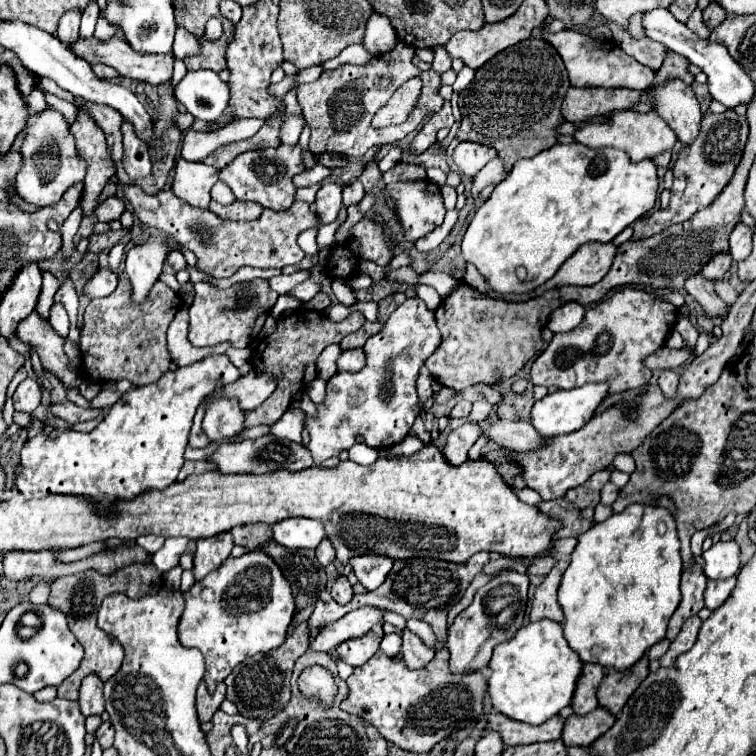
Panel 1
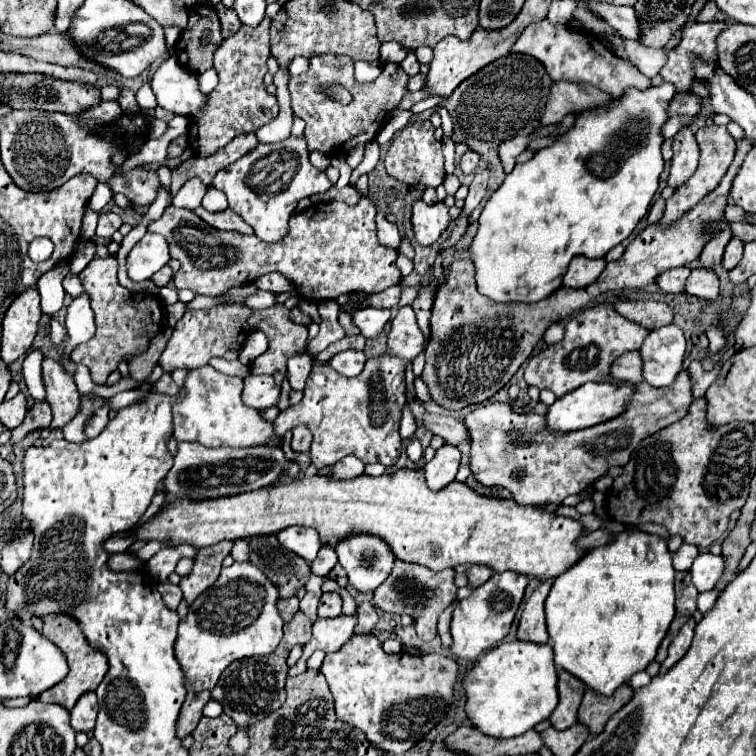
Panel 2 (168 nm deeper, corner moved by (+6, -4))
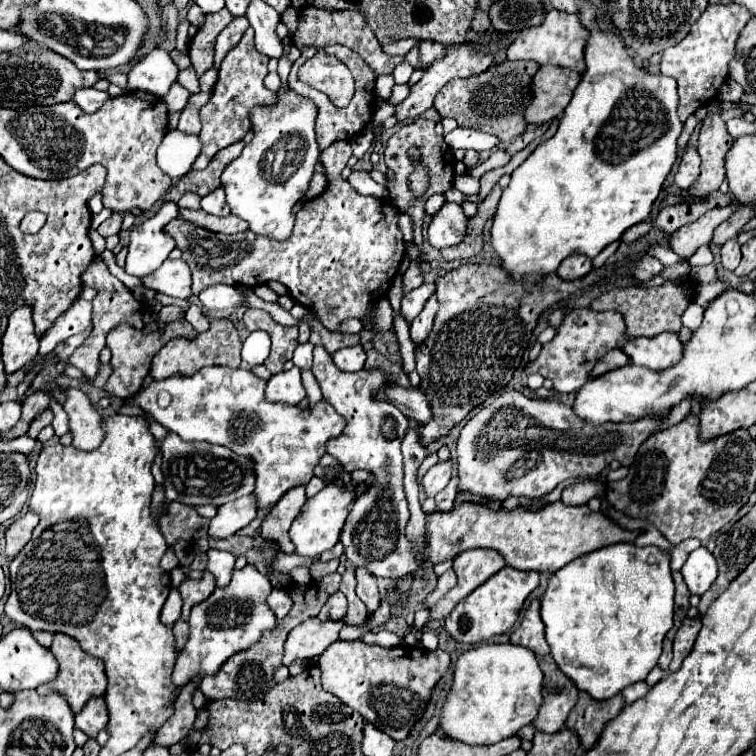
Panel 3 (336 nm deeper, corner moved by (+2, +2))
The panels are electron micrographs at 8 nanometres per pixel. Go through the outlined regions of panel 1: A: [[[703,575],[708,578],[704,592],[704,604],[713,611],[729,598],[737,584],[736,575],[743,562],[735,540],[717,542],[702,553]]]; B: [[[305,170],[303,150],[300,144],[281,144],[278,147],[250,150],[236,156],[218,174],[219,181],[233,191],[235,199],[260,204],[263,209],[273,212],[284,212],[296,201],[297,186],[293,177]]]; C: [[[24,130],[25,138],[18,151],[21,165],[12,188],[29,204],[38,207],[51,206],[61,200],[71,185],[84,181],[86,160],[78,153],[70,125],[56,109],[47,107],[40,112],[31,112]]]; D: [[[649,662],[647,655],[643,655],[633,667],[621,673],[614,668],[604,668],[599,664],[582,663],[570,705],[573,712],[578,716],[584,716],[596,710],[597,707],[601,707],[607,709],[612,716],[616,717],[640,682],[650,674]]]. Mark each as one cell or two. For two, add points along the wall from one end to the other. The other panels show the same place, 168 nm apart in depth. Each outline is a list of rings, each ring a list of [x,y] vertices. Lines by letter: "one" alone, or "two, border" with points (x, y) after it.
A: two, border (735, 576), (724, 579), (708, 579)
B: one
C: one
D: two, border (605, 668), (595, 691), (595, 699), (599, 706)

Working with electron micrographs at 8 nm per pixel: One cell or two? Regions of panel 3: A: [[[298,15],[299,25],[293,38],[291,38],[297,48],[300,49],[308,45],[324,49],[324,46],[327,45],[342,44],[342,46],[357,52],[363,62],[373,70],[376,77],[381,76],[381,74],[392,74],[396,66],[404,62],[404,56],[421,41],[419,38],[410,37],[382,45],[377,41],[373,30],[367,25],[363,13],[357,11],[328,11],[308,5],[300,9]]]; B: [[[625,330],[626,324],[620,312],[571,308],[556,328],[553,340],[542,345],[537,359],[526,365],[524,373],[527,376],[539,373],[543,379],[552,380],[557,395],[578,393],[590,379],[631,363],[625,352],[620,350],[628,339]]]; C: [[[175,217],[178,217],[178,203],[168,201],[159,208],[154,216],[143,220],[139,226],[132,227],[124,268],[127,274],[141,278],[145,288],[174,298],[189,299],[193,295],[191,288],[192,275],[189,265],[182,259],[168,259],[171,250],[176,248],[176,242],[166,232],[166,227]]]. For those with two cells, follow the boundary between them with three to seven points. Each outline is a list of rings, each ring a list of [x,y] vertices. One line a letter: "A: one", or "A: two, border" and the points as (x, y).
A: two, border (382, 45), (381, 48), (386, 53), (403, 57)
B: two, border (620, 348), (611, 349), (602, 357), (588, 372), (590, 378)
C: two, border (168, 259), (165, 259), (153, 271), (141, 278)

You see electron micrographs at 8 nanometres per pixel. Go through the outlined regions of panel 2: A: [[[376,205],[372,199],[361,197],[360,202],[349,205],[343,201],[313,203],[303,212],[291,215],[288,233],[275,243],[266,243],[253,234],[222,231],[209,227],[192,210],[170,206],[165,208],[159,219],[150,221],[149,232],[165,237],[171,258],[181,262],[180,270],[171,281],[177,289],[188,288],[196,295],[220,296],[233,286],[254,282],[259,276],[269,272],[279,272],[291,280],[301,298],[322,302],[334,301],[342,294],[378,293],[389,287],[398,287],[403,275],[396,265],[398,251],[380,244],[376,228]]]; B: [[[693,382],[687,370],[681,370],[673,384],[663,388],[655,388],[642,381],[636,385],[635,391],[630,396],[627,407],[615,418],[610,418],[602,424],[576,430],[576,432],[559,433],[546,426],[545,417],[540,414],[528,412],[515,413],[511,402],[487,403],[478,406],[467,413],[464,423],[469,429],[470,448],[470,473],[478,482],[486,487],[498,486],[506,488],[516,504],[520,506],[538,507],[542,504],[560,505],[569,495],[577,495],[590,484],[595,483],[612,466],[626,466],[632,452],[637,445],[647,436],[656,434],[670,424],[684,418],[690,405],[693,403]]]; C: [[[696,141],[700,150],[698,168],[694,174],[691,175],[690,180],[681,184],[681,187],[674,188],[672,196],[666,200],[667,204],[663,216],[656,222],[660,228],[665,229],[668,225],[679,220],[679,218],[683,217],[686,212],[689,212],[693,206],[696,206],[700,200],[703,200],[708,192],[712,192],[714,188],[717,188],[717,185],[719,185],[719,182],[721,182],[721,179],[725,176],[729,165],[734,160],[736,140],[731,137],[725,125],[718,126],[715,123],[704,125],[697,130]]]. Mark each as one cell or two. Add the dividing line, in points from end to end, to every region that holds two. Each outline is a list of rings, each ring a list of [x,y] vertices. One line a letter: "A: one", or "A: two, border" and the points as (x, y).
A: one
B: one
C: one

